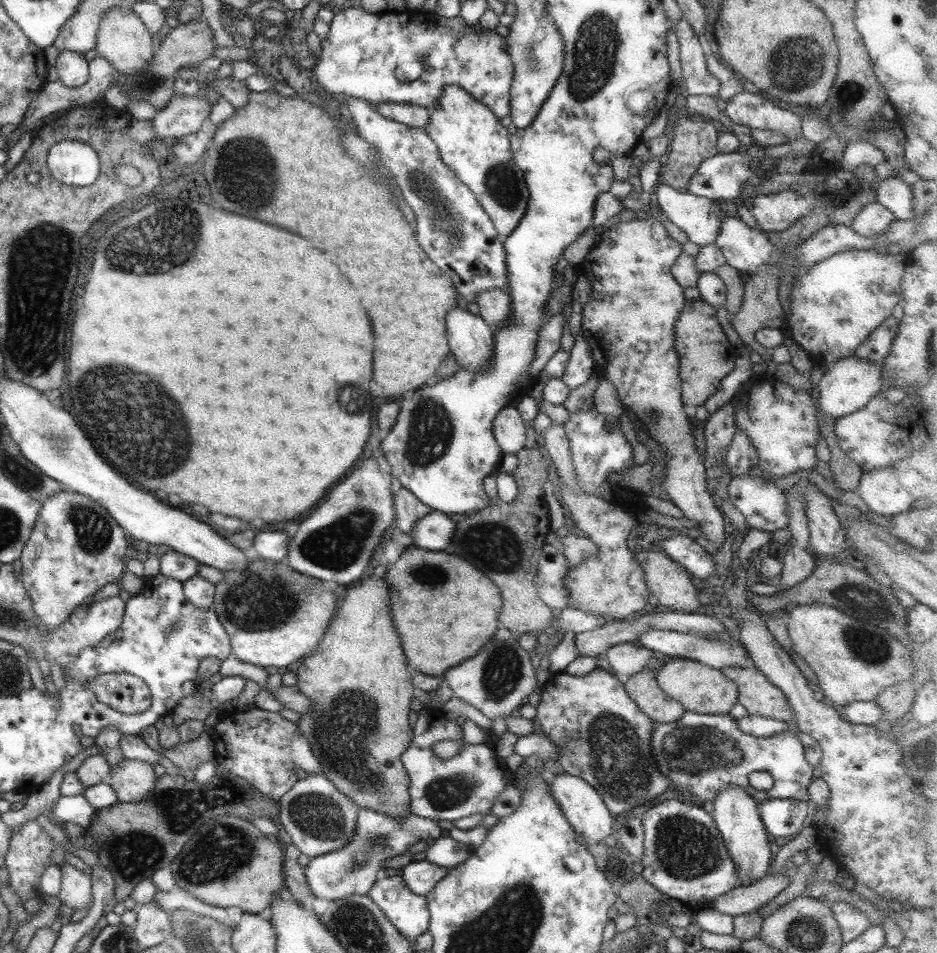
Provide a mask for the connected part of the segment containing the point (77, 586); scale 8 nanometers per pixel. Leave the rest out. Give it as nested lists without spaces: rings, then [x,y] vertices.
[[[60,491],[50,495],[41,505],[36,526],[22,551],[22,584],[33,600],[33,610],[41,621],[42,628],[52,630],[68,620],[74,609],[87,603],[110,582],[119,582],[126,572],[126,548],[131,543],[125,530],[110,516],[110,513],[94,499],[80,493]]]

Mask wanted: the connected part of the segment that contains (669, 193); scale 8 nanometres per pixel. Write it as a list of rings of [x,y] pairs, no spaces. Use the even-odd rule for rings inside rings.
[[[662,182],[656,186],[655,192],[661,212],[686,232],[688,242],[704,247],[718,240],[724,212],[714,200],[678,192]]]

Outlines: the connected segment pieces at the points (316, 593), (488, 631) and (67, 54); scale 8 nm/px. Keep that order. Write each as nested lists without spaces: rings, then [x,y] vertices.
[[[253,557],[245,569],[224,571],[224,578],[215,585],[213,606],[222,627],[228,633],[232,655],[238,660],[258,667],[276,666],[278,668],[305,659],[314,651],[338,610],[338,596],[321,589],[321,581],[302,576],[286,562],[271,562]]]
[[[410,546],[399,559],[387,566],[384,574],[388,588],[387,603],[390,602],[388,606],[392,608],[394,626],[400,634],[406,658],[412,660],[408,666],[418,668],[420,673],[428,676],[443,677],[454,664],[462,664],[462,660],[476,656],[498,630],[498,614],[502,610],[502,596],[496,584],[466,564],[466,560],[452,554],[449,550],[431,551]]]
[[[62,51],[53,69],[58,72],[58,81],[70,88],[83,85],[89,79],[89,62],[79,52]]]

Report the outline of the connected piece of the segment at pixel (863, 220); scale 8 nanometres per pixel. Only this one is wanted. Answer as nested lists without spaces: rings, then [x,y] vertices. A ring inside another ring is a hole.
[[[867,197],[862,210],[857,214],[853,223],[852,230],[862,236],[872,236],[884,233],[896,220],[894,214],[883,204],[871,197]]]

